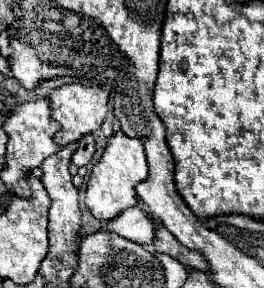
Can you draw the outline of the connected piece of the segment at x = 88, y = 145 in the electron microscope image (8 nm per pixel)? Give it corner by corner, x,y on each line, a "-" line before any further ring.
87,134
77,144
79,144
79,148
73,154
73,164
75,166
87,166
91,162
93,154
95,154
95,140
93,140
91,134

